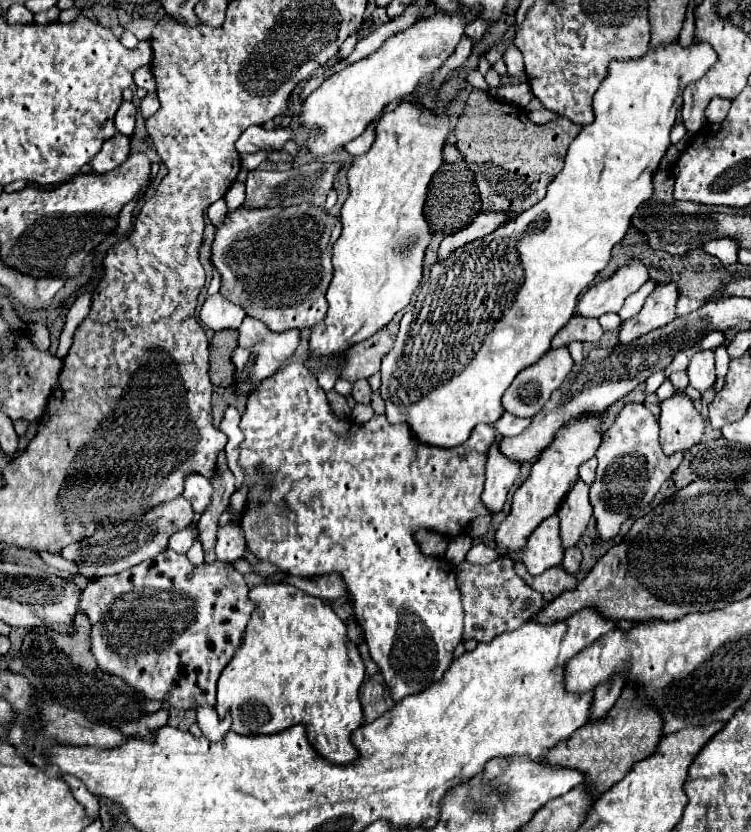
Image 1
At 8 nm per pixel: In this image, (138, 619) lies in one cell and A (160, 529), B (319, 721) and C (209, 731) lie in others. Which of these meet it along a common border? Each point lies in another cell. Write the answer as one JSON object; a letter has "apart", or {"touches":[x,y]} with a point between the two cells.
{"A":{"touches":[128,568]},"B":{"touches":[242,634]},"C":{"touches":[205,705]}}

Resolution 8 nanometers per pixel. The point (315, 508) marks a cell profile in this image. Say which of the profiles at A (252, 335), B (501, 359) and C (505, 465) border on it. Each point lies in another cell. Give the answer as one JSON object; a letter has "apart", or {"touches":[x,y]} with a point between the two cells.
{"A":{"touches":[266,378]},"B":{"touches":[432,444]},"C":{"touches":[484,479]}}

